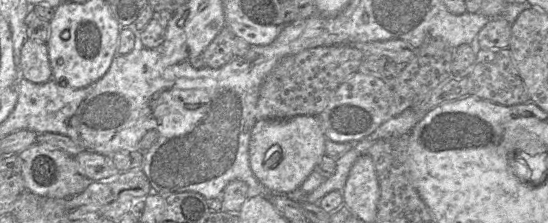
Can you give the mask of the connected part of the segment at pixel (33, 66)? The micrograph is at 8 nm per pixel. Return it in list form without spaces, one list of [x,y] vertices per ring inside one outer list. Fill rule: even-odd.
[[[27,39],[20,55],[22,78],[36,84],[43,84],[52,79],[46,43]]]

